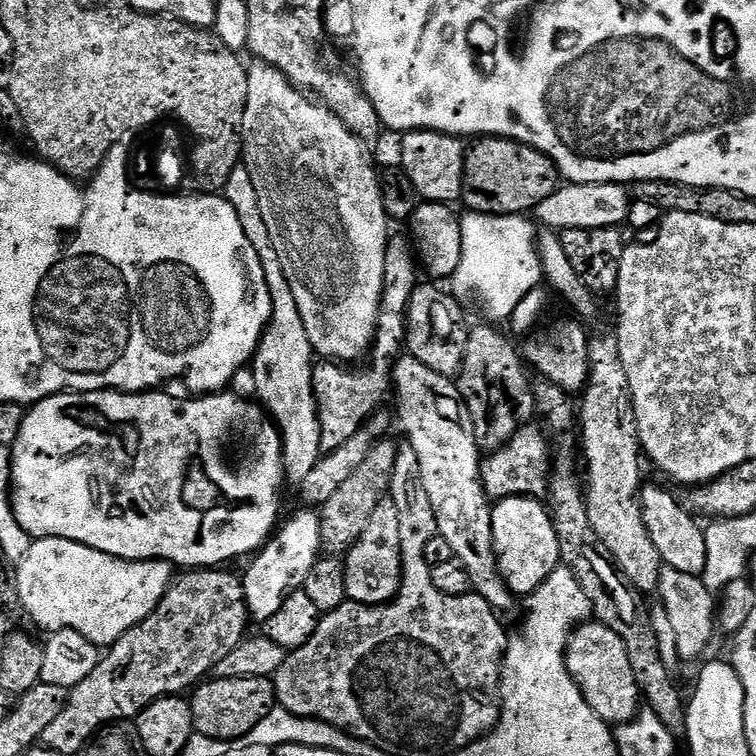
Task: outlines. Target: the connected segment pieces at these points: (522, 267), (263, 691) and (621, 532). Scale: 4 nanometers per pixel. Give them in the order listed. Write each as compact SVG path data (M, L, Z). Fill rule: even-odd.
M465 211L459 219L462 236L461 262L456 275L450 280L455 295L460 298L476 296L477 302L484 307L485 314L492 319L489 321L511 321L518 302L522 302L526 294L542 284L544 267L540 265L537 225L523 215L487 216Z
M208 678L191 693L190 703L195 735L221 742L238 742L246 734L250 734L250 730L254 730L254 726L258 726L258 722L262 722L262 718L266 718L272 708L277 707L276 686L269 678Z
M614 334L608 336L593 335L588 342L588 353L590 354L590 374L588 375L588 386L582 393L582 399L578 404L578 428L584 431L584 452L582 448L582 458L588 462L588 476L586 472L586 495L588 497L588 513L590 514L590 522L594 526L594 531L598 533L598 538L602 538L602 542L606 546L606 550L612 555L612 563L620 570L620 575L637 593L643 592L655 593L660 586L660 569L662 561L658 554L658 549L654 546L654 541L650 539L650 530L646 530L646 522L642 518L642 510L640 509L640 490L642 487L642 479L640 480L640 460L642 461L642 449L640 446L640 435L638 434L638 426L636 425L636 415L634 414L634 406L632 405L632 395L628 389L626 382L626 366L622 366L620 361L620 351L618 350L618 338Z

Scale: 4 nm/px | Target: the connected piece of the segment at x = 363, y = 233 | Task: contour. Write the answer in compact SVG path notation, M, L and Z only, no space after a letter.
M253 63L248 68L248 93L246 94L246 110L242 114L242 164L250 170L250 178L254 178L254 191L258 194L258 207L262 210L262 219L266 221L266 230L270 230L270 238L274 241L274 250L278 250L278 262L282 262L282 270L286 274L286 282L290 282L290 290L294 290L294 302L298 302L298 314L302 314L302 326L306 326L306 338L310 338L310 346L317 357L328 362L363 361L372 351L376 339L376 323L378 310L382 302L384 289L384 267L386 266L386 246L390 239L390 221L382 206L380 193L381 177L372 169L368 156L364 153L365 145L340 119L313 97L299 92L288 79L274 66Z

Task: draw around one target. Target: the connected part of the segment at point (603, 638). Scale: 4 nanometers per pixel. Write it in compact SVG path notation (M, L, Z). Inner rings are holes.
M599 622L579 625L568 640L564 661L590 710L594 710L594 714L598 714L598 718L602 718L610 726L629 724L637 712L641 711L640 687L638 682L634 682L634 670L626 654L626 642L622 642L622 638L614 634L614 630Z

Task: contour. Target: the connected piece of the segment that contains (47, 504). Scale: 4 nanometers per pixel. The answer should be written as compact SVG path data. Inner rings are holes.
M168 390L60 392L56 396L47 396L45 400L38 401L25 411L22 430L18 430L18 438L10 449L10 495L14 518L18 518L18 526L22 526L22 530L26 530L33 541L66 538L70 542L102 550L102 554L110 554L123 560L165 560L167 564L180 570L212 570L217 566L227 565L224 564L227 560L236 560L239 556L251 557L268 543L281 523L280 491L286 488L284 444L280 441L280 429L275 420L255 399L243 400L236 397L231 390L188 398L192 400L179 400L164 391Z

